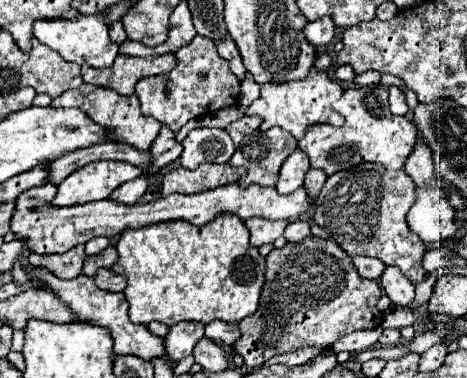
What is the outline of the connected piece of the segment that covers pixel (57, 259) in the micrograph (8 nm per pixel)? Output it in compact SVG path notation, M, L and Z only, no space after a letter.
M76 246L68 250L66 254L30 254L30 266L32 268L46 268L54 276L60 278L76 278L82 274L84 266L84 246Z

